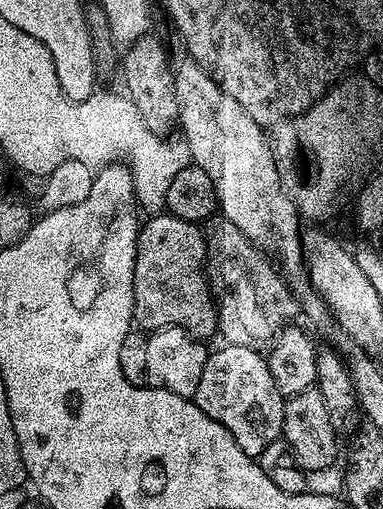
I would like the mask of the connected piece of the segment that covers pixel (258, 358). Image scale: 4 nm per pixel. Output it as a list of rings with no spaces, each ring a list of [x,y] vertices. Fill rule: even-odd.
[[[229,344],[221,347],[221,352],[216,352],[207,357],[202,370],[202,378],[196,387],[194,403],[202,409],[216,424],[220,424],[232,435],[234,442],[242,446],[248,456],[259,456],[271,446],[275,440],[281,439],[284,431],[284,406],[286,398],[274,386],[274,378],[268,369],[267,359],[255,348],[242,348]]]

